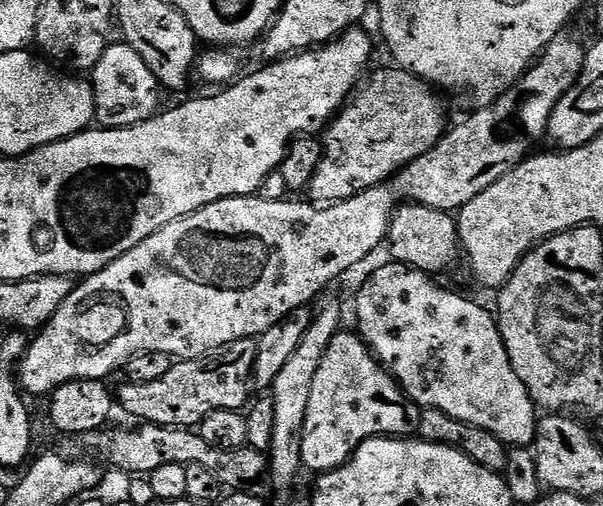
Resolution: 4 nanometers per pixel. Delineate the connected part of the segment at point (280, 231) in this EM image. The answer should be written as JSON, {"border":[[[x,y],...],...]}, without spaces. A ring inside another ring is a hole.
{"border":[[[567,31],[558,33],[558,35],[544,47],[544,51],[532,61],[532,65],[530,65],[506,91],[499,93],[495,98],[489,99],[487,101],[489,104],[486,105],[485,108],[478,109],[473,116],[466,117],[461,124],[456,124],[453,128],[451,125],[451,127],[445,131],[444,135],[441,136],[440,141],[435,144],[429,152],[405,164],[391,180],[374,186],[362,194],[354,194],[354,198],[339,200],[337,204],[317,206],[312,202],[299,204],[299,202],[296,201],[299,199],[296,198],[285,198],[278,202],[266,202],[266,198],[262,198],[258,194],[251,196],[231,196],[225,200],[214,202],[194,214],[183,216],[174,222],[170,222],[166,226],[162,226],[162,230],[150,234],[150,238],[146,238],[138,246],[134,246],[134,250],[122,254],[122,258],[110,262],[102,270],[98,270],[90,276],[83,277],[83,279],[73,287],[71,294],[66,298],[66,302],[62,302],[62,306],[58,306],[58,310],[52,315],[52,319],[33,335],[36,337],[30,340],[30,343],[27,345],[26,351],[18,364],[18,369],[20,368],[20,372],[18,371],[18,384],[20,388],[23,389],[29,397],[31,397],[30,395],[47,397],[58,386],[69,384],[70,382],[78,382],[79,380],[107,381],[109,379],[108,375],[110,375],[111,372],[119,373],[121,369],[123,369],[124,363],[130,358],[134,358],[134,354],[138,354],[142,350],[158,350],[162,354],[173,358],[191,358],[194,356],[204,356],[208,352],[213,352],[214,349],[226,346],[235,340],[258,338],[263,332],[270,330],[270,326],[274,326],[279,320],[286,318],[294,310],[311,305],[312,296],[318,295],[331,280],[338,279],[343,272],[348,272],[355,264],[362,263],[379,244],[381,247],[381,245],[385,243],[388,234],[388,224],[392,221],[392,214],[401,202],[430,206],[434,210],[442,210],[449,214],[464,208],[466,202],[470,202],[470,198],[478,198],[478,194],[482,194],[482,190],[486,190],[486,186],[494,186],[494,182],[498,182],[498,178],[502,178],[502,174],[514,170],[514,166],[518,166],[523,160],[527,160],[533,151],[532,143],[534,143],[539,136],[543,137],[545,135],[550,114],[554,114],[554,106],[572,89],[584,65],[586,44],[583,44],[578,37],[568,35],[569,33]]]}

